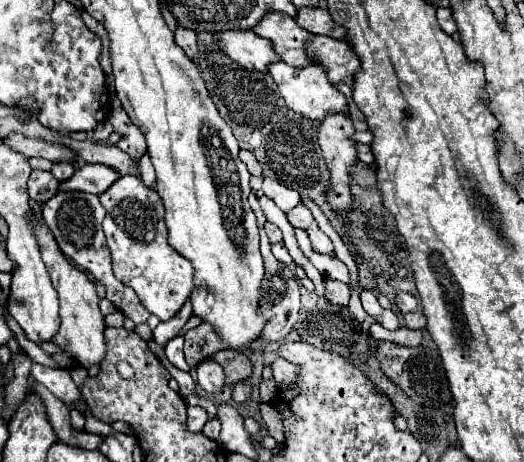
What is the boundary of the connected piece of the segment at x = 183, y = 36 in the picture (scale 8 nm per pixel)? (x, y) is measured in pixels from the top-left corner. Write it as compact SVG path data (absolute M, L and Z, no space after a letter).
M178 25L174 39L176 39L176 43L186 51L186 55L194 61L194 59L196 59L196 55L198 55L198 47L196 47L196 33L194 33L194 31L188 31L188 29L184 29L184 27L180 27L180 25Z

